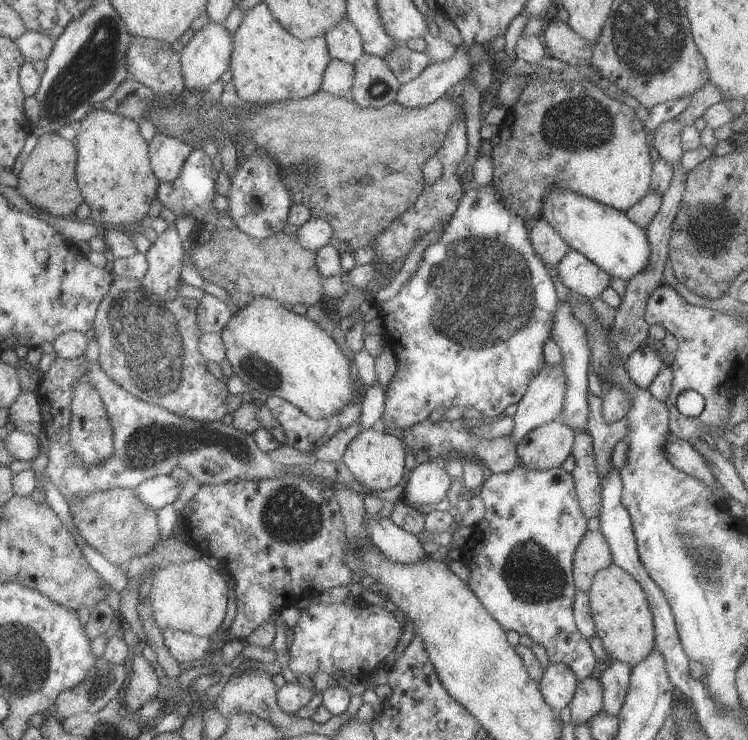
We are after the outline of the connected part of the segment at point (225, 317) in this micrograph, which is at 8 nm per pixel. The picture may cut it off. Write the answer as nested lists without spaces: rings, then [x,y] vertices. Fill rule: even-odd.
[[[205,294],[198,308],[201,330],[204,333],[221,333],[234,315],[229,307],[230,305],[225,304],[223,300],[211,294]]]

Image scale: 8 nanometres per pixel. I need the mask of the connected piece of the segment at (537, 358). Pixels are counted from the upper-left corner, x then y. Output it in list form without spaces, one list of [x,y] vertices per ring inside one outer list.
[[[490,181],[489,185],[477,189],[469,186],[469,189],[465,191],[464,198],[460,200],[455,214],[442,230],[440,241],[426,249],[412,278],[403,283],[399,294],[383,302],[379,309],[385,326],[383,335],[395,355],[397,365],[393,378],[387,386],[386,411],[382,416],[385,429],[394,433],[415,427],[416,424],[427,420],[439,408],[447,410],[452,406],[473,407],[477,412],[481,412],[486,420],[495,419],[503,414],[503,410],[509,404],[515,404],[521,400],[525,394],[527,383],[545,364],[542,354],[543,344],[550,338],[552,318],[556,302],[559,300],[554,282],[547,274],[546,266],[541,262],[533,245],[529,242],[530,234],[525,228],[525,219],[510,211],[510,206],[505,203],[496,189],[491,187]]]

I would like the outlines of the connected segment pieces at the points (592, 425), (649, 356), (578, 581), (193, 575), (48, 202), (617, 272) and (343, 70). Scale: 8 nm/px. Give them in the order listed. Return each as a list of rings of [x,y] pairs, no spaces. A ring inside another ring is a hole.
[[[589,391],[586,399],[588,415],[585,431],[590,434],[596,471],[601,478],[611,468],[610,454],[615,443],[625,439],[629,432],[629,419],[623,416],[614,423],[605,422],[601,412],[601,397],[595,396]]]
[[[638,347],[624,362],[624,369],[633,384],[646,389],[662,369],[661,357],[649,347]]]
[[[585,531],[572,558],[572,577],[576,590],[588,593],[593,575],[612,563],[612,556],[601,531]]]
[[[209,558],[161,567],[154,578],[149,599],[153,620],[159,629],[187,631],[200,637],[213,636],[225,622],[229,608],[229,582],[218,564]]]
[[[47,133],[40,138],[19,175],[17,190],[39,213],[70,218],[86,202],[78,184],[78,146],[58,133]]]
[[[569,189],[561,191],[549,191],[542,198],[540,217],[545,219],[557,234],[565,241],[570,249],[580,252],[585,258],[593,261],[599,268],[602,268],[610,278],[621,278],[629,280],[634,274],[641,272],[648,265],[650,246],[644,229],[640,229],[625,215],[625,211],[618,211],[596,200],[577,195]]]
[[[332,59],[327,67],[324,83],[322,84],[322,90],[338,97],[343,97],[352,100],[353,93],[352,88],[356,83],[356,66],[353,63],[348,63],[339,59]]]

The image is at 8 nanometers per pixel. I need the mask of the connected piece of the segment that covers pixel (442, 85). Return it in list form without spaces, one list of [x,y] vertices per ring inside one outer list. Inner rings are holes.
[[[461,44],[447,60],[431,63],[417,78],[400,86],[397,102],[410,109],[437,102],[450,86],[468,78],[472,60],[467,54]]]

